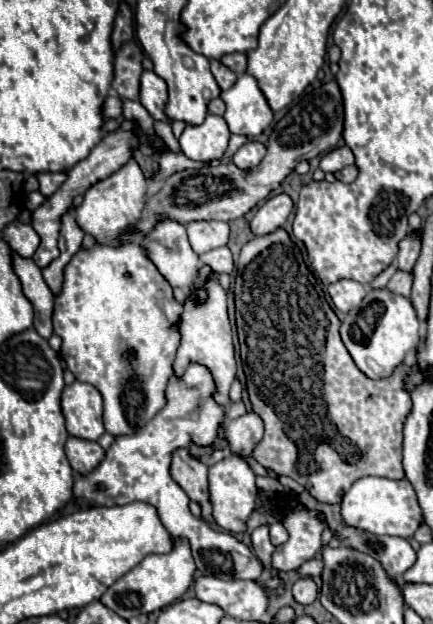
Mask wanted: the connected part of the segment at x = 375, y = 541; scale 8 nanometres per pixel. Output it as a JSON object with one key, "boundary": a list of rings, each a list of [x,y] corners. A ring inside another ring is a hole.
{"boundary":[[[348,524],[334,530],[334,536],[342,542],[342,546],[376,558],[392,578],[400,578],[416,562],[416,552],[410,542],[398,536],[376,536]]]}

